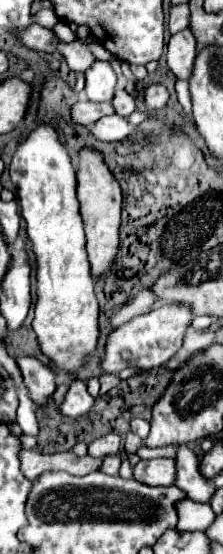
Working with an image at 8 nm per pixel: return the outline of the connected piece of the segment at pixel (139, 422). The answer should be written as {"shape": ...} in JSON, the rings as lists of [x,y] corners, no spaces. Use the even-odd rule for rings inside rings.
{"shape":[[[134,417],[134,419],[130,421],[130,431],[136,433],[140,439],[146,439],[148,433],[150,433],[150,423],[144,421],[144,419],[140,419],[140,417]]]}

